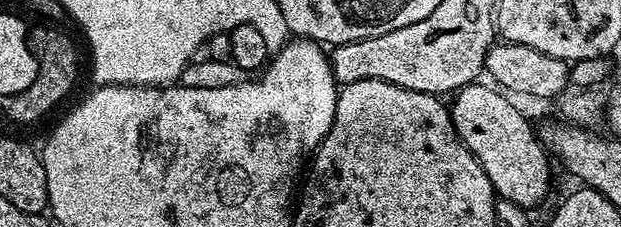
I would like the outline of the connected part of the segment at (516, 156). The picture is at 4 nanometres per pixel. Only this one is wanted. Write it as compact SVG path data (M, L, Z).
M483 83L467 84L454 93L452 100L455 101L449 104L451 121L461 142L475 155L477 162L481 162L496 193L504 200L517 202L517 206L534 209L534 204L541 203L551 188L549 153L536 129L535 132L531 129L522 110L514 104L516 101L498 87Z

